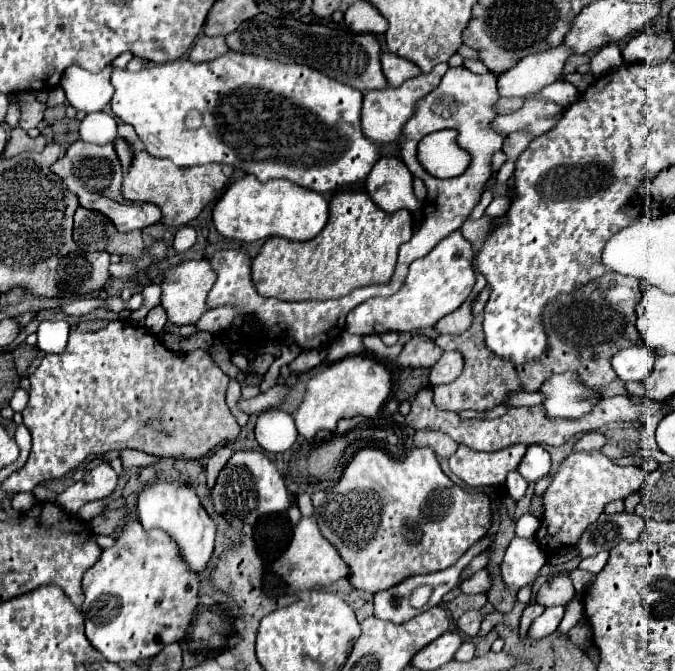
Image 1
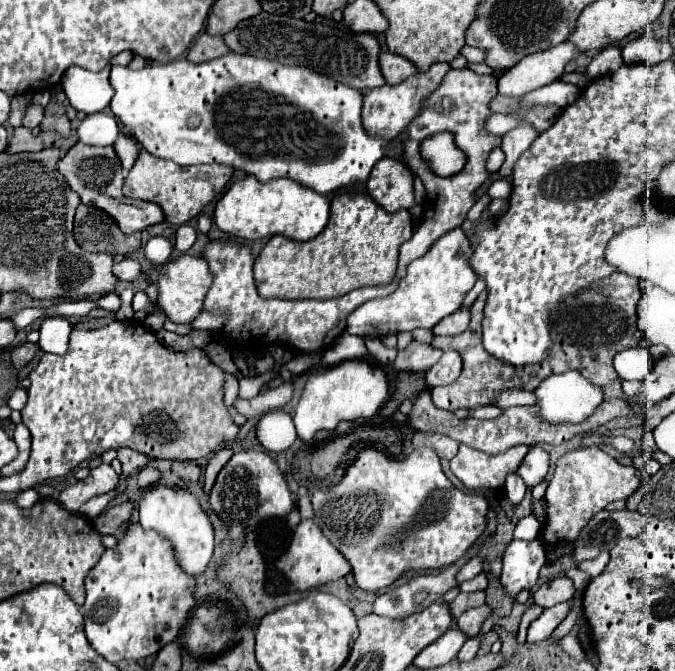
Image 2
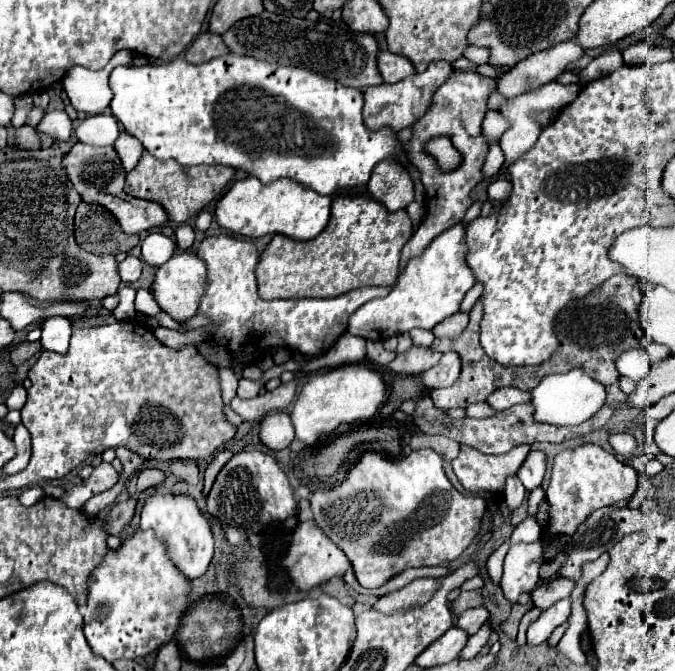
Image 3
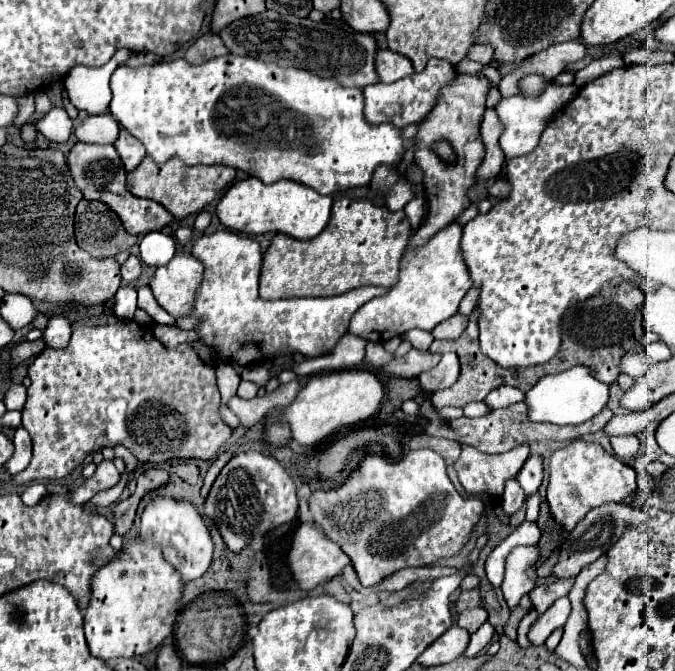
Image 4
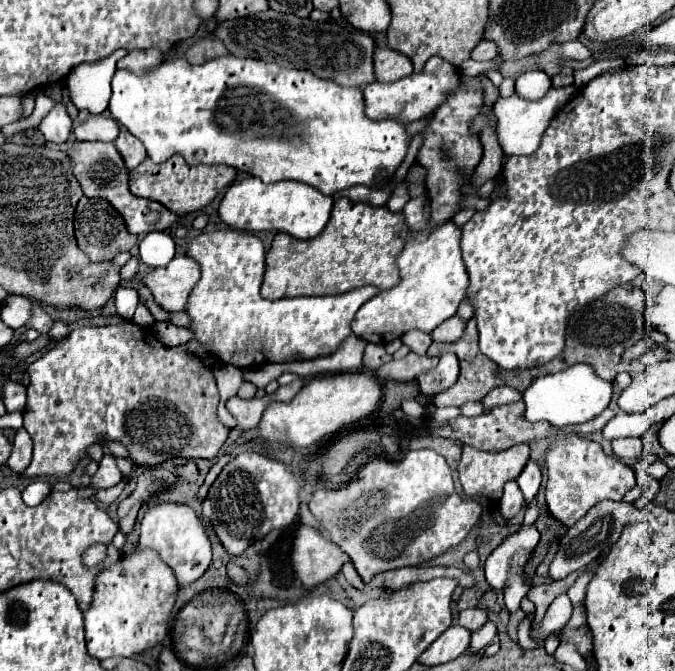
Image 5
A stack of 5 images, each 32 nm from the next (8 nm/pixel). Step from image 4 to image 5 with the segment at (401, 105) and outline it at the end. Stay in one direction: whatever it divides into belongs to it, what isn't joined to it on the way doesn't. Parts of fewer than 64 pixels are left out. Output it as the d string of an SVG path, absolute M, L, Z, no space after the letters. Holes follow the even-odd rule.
M432 56L426 62L424 70L418 74L410 74L402 80L390 82L390 84L372 82L372 84L364 86L366 116L370 120L386 120L388 116L392 116L394 120L400 120L400 124L410 124L414 120L426 118L432 114L434 108L438 108L438 104L444 102L446 94L458 86L458 80L460 80L460 74L450 62L446 62L438 56Z

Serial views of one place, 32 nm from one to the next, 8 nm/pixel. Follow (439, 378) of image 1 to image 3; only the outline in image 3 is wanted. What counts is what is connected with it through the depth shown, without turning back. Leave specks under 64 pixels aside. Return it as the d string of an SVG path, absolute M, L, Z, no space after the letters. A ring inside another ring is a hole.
M446 352L436 366L422 374L422 380L428 390L434 390L452 386L458 376L460 376L460 356L456 352Z

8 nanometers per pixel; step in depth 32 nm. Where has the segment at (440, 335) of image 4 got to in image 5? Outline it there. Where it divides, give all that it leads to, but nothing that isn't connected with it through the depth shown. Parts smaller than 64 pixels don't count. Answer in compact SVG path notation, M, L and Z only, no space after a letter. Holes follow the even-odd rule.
M452 316L434 328L432 338L434 342L456 342L462 336L464 328L466 328L466 322L460 316Z

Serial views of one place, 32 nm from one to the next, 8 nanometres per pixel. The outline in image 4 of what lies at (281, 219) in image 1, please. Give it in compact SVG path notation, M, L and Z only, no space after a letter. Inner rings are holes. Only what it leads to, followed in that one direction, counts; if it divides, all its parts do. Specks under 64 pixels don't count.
M248 176L228 188L228 192L218 202L216 214L220 224L240 234L258 236L266 232L280 232L298 240L310 240L328 224L330 208L332 196L322 196L300 182L278 180L274 184L262 184L258 178Z

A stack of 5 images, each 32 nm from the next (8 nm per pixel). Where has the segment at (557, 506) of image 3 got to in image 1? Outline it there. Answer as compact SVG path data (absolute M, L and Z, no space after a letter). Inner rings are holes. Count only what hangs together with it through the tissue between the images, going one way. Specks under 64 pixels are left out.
M602 452L570 454L558 468L552 484L544 492L544 514L534 540L546 556L564 546L574 546L586 528L598 520L604 506L612 500L624 500L640 488L646 472L640 466L616 466Z

